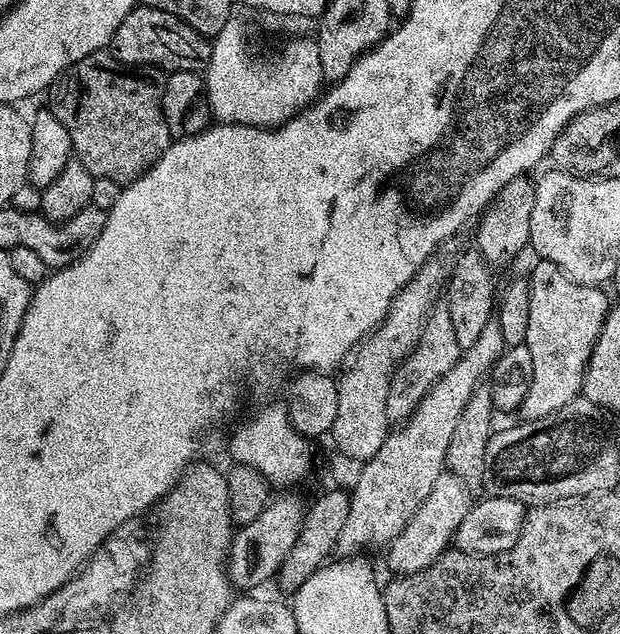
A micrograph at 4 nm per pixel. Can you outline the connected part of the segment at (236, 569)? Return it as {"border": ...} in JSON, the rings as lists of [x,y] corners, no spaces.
{"border":[[[292,492],[285,498],[280,496],[273,497],[268,507],[262,512],[262,516],[258,520],[254,520],[250,524],[240,526],[232,535],[232,546],[228,549],[228,577],[231,578],[233,587],[240,586],[260,586],[263,582],[268,582],[279,575],[282,564],[286,560],[286,556],[290,556],[290,548],[294,548],[294,540],[298,540],[300,529],[304,527],[304,516],[306,513],[305,503],[300,503],[298,499],[292,495]]]}

